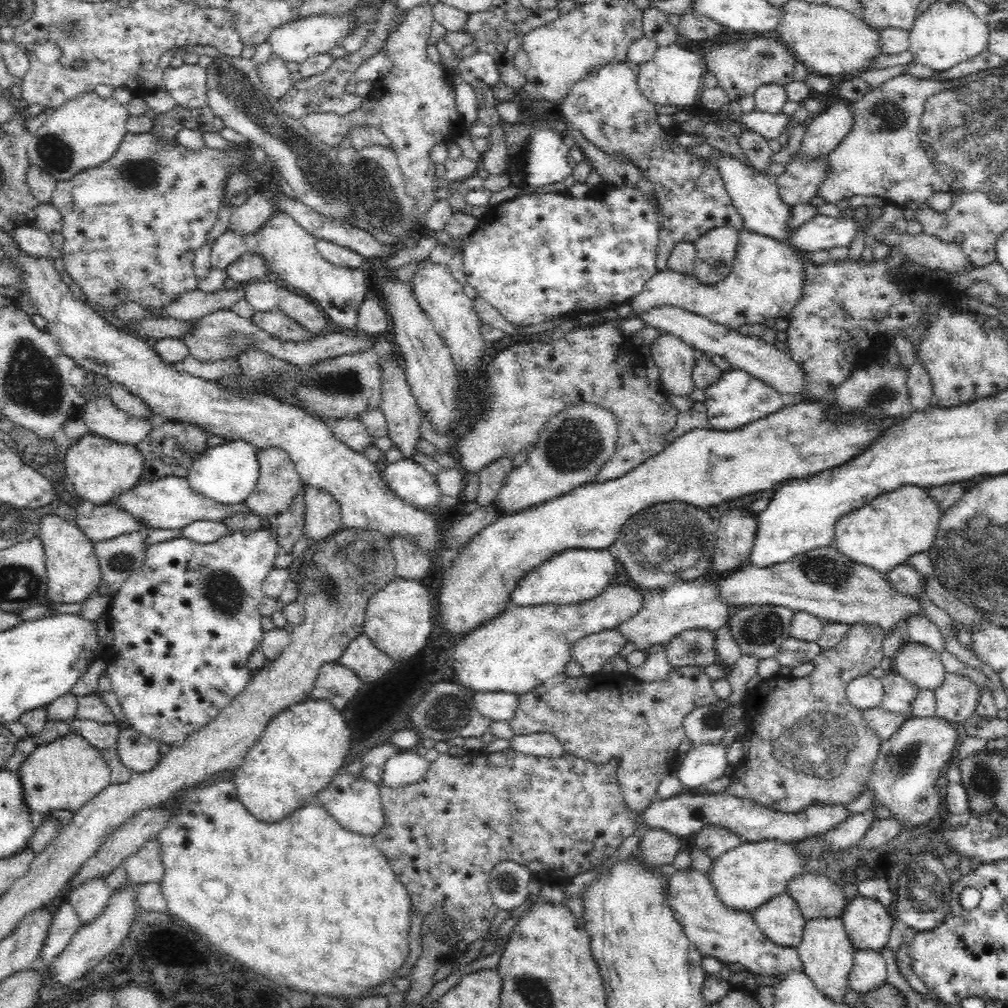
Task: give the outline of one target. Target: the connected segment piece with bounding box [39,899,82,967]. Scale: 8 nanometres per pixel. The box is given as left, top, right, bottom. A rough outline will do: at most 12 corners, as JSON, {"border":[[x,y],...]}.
{"border":[[69,901],[55,912],[39,956],[51,967],[81,927]]}

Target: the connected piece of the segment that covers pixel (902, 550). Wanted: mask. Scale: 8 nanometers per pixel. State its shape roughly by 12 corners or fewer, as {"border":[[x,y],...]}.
{"border":[[904,486],[837,520],[831,546],[887,577],[941,518]]}

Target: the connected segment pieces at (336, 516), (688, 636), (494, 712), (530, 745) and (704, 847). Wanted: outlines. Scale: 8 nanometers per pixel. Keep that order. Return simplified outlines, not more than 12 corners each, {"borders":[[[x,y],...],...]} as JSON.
{"borders":[[[307,486],[303,534],[310,542],[340,530],[342,507]],[[685,630],[662,644],[672,667],[716,663],[714,632]],[[474,692],[476,710],[492,721],[514,716],[516,695]],[[549,733],[515,735],[520,754],[558,758],[562,743]],[[718,825],[702,826],[695,845],[711,859],[736,848],[741,838]]]}

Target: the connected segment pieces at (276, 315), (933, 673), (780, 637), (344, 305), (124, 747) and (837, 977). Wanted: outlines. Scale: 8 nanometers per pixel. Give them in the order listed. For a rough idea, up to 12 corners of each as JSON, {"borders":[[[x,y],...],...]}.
{"borders":[[[278,307],[255,311],[250,321],[284,342],[313,337]],[[905,642],[892,656],[894,672],[919,689],[944,682],[939,653]],[[733,609],[724,628],[743,655],[772,658],[791,637],[793,611]],[[280,214],[255,233],[226,231],[210,268],[256,252],[335,325],[355,328],[362,269],[337,267],[317,239]],[[122,727],[117,753],[132,772],[145,773],[161,759],[159,743]],[[840,919],[805,922],[803,972],[843,1003],[855,950]]]}

